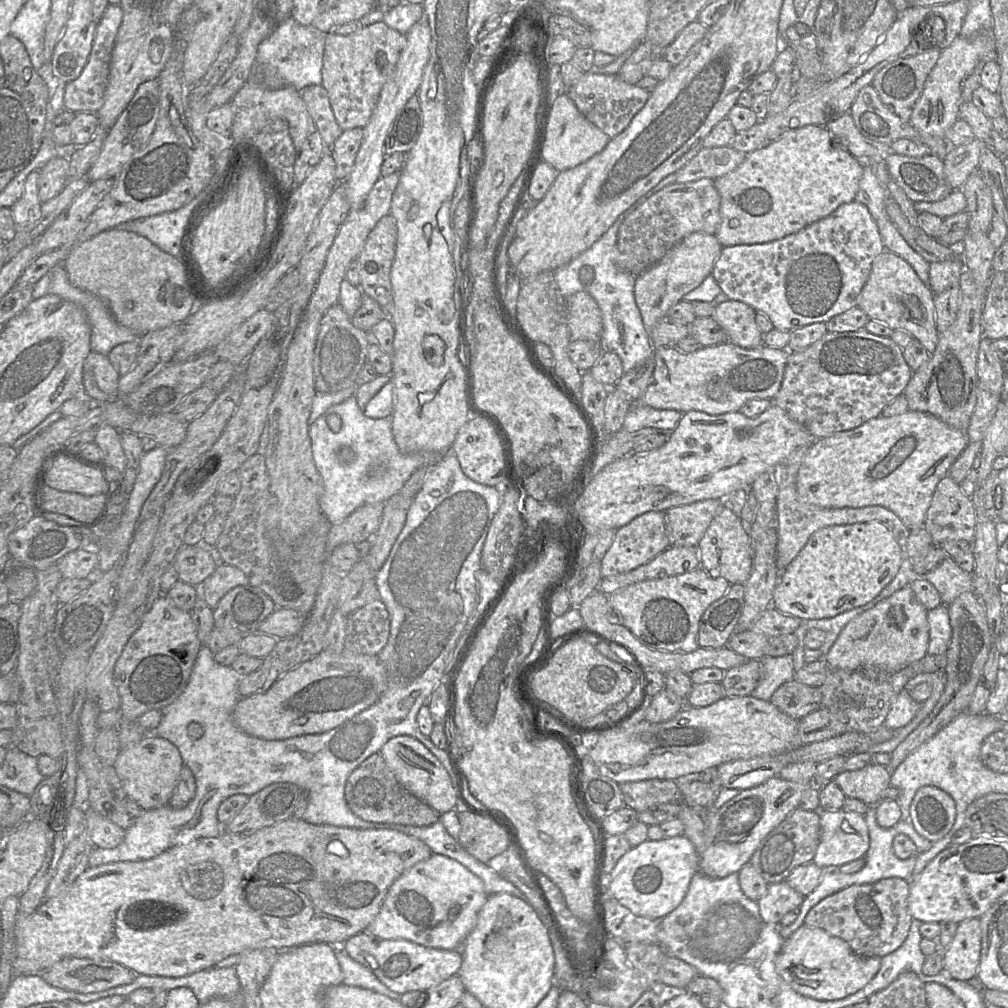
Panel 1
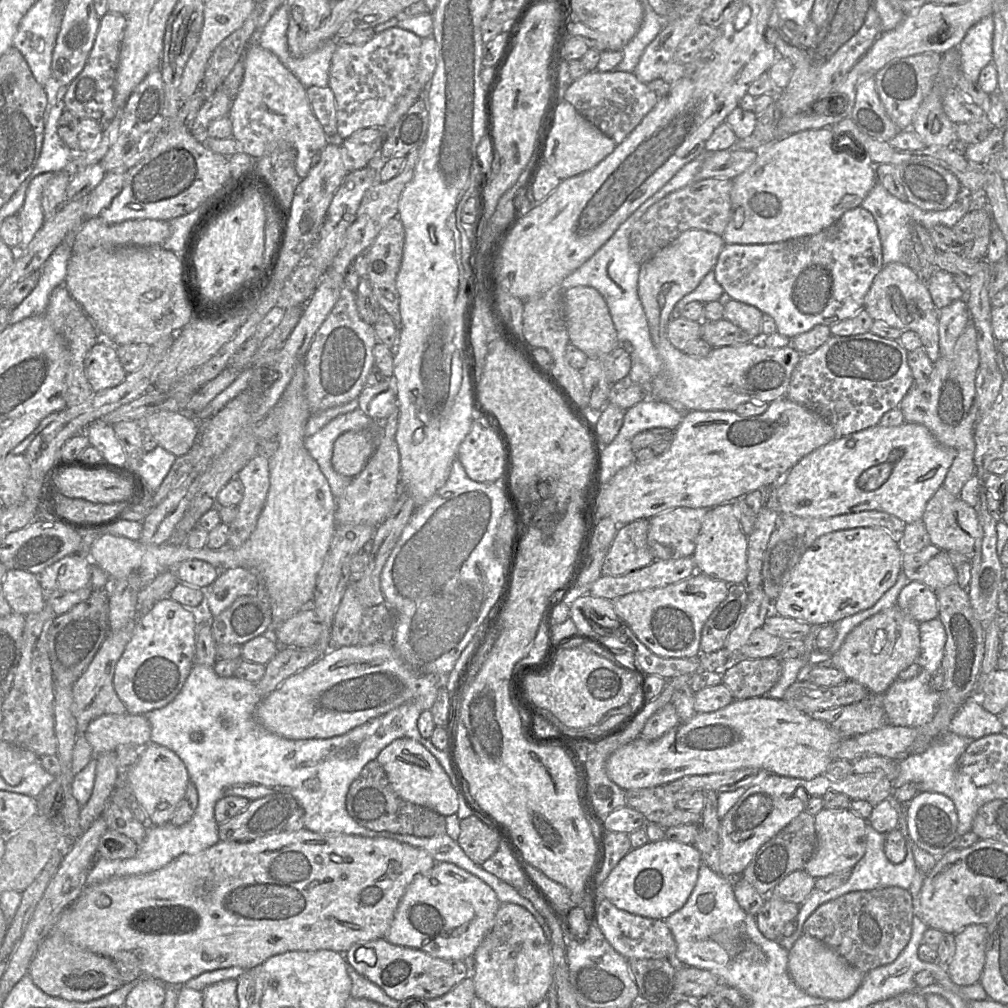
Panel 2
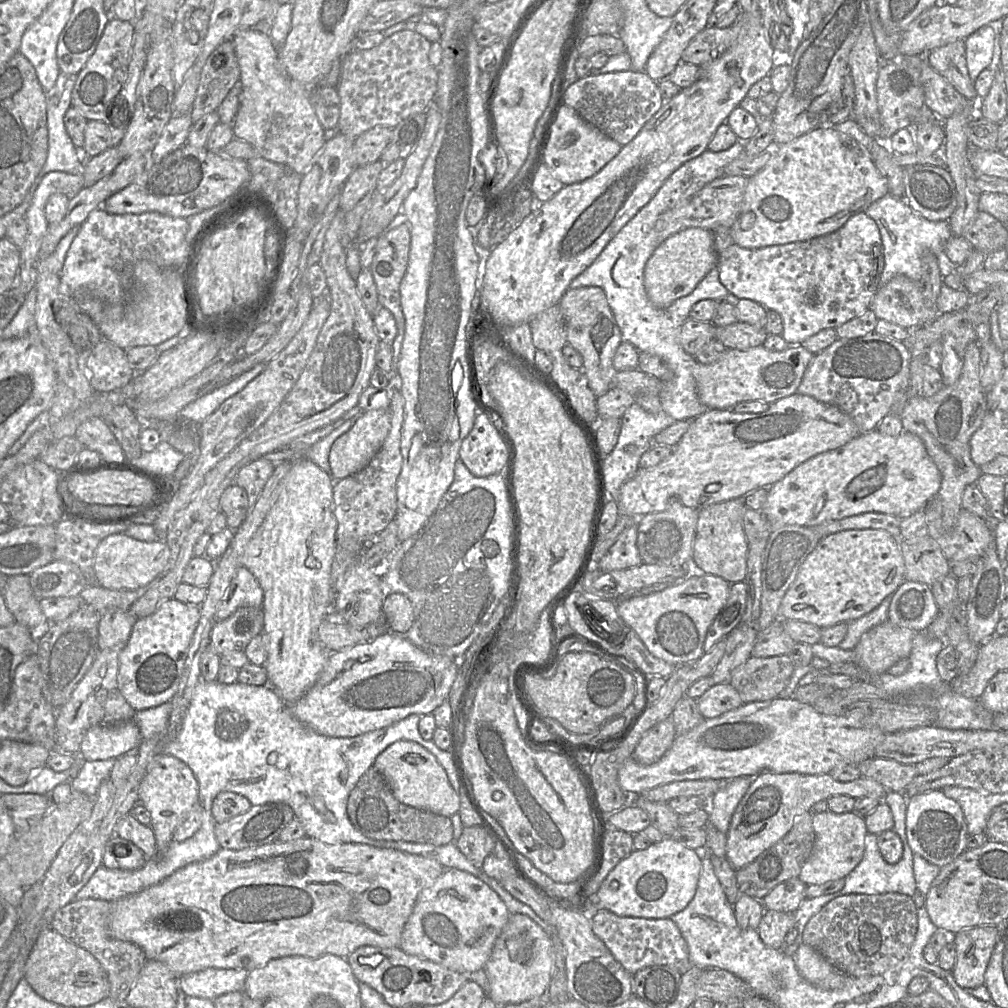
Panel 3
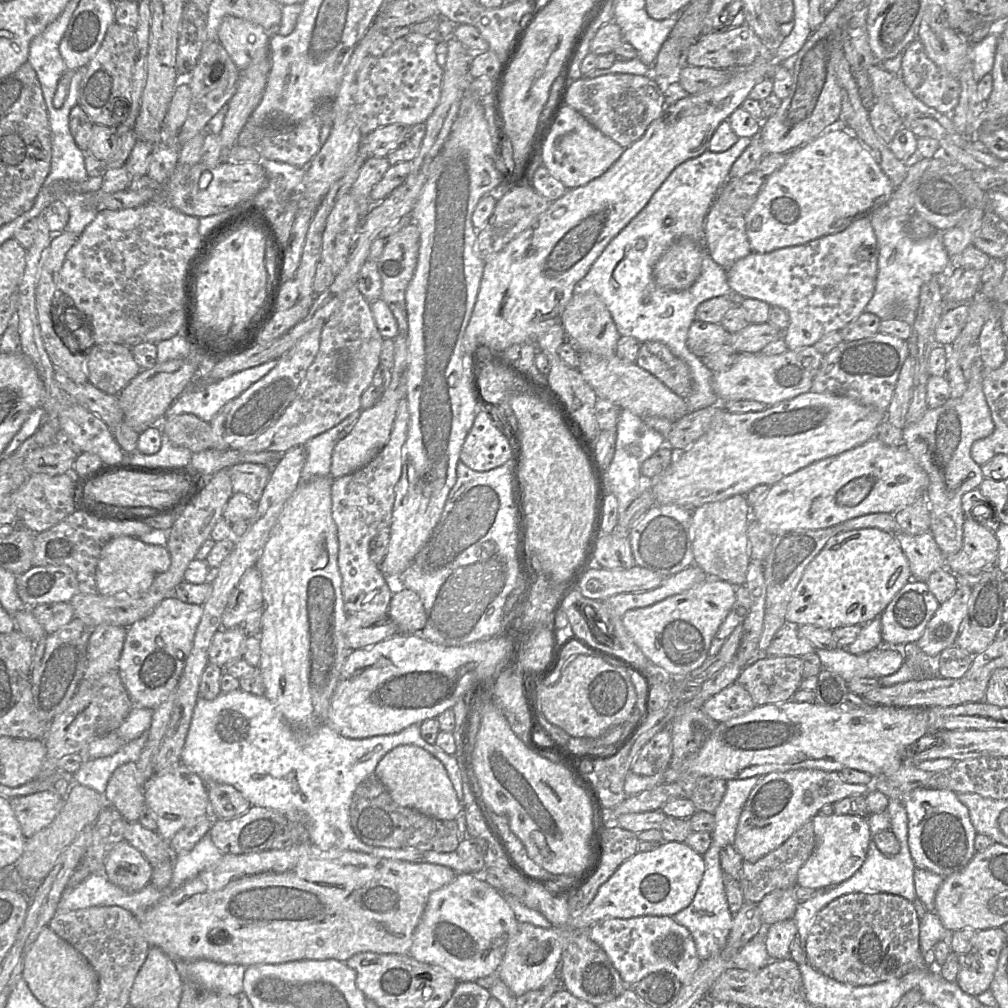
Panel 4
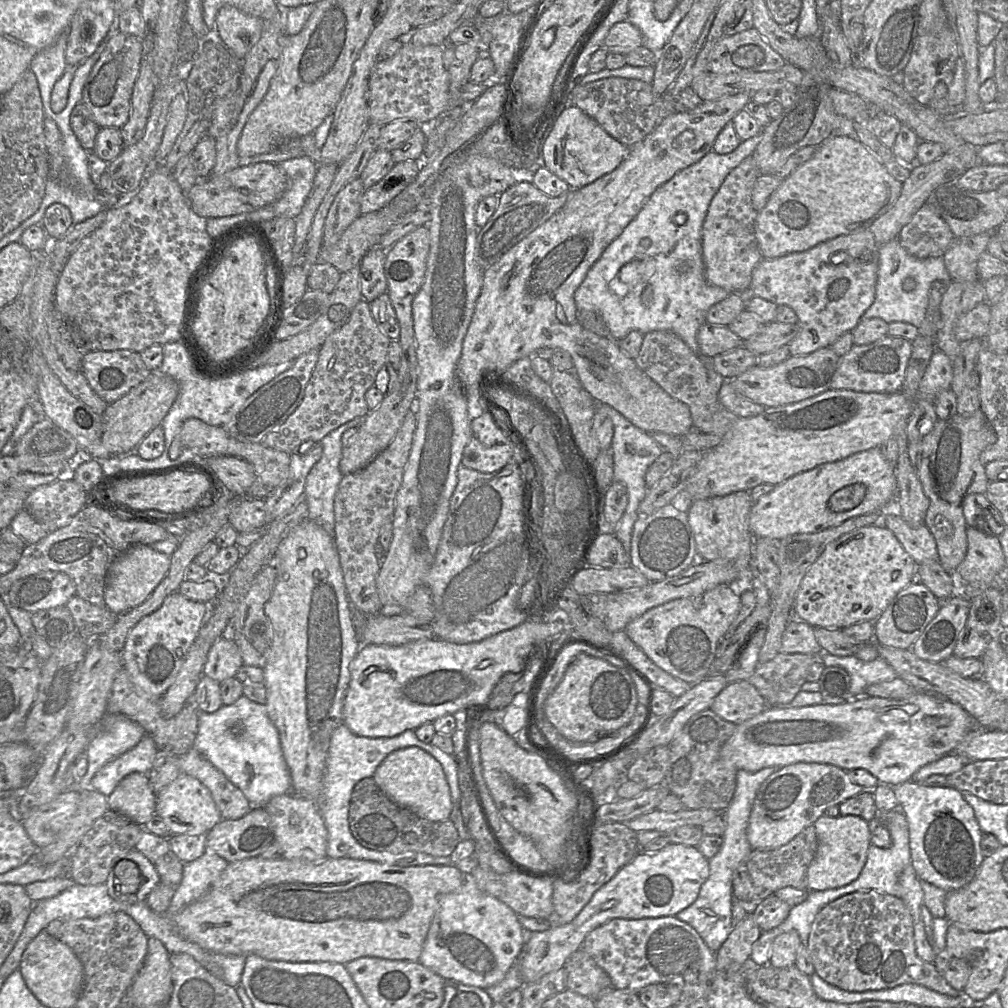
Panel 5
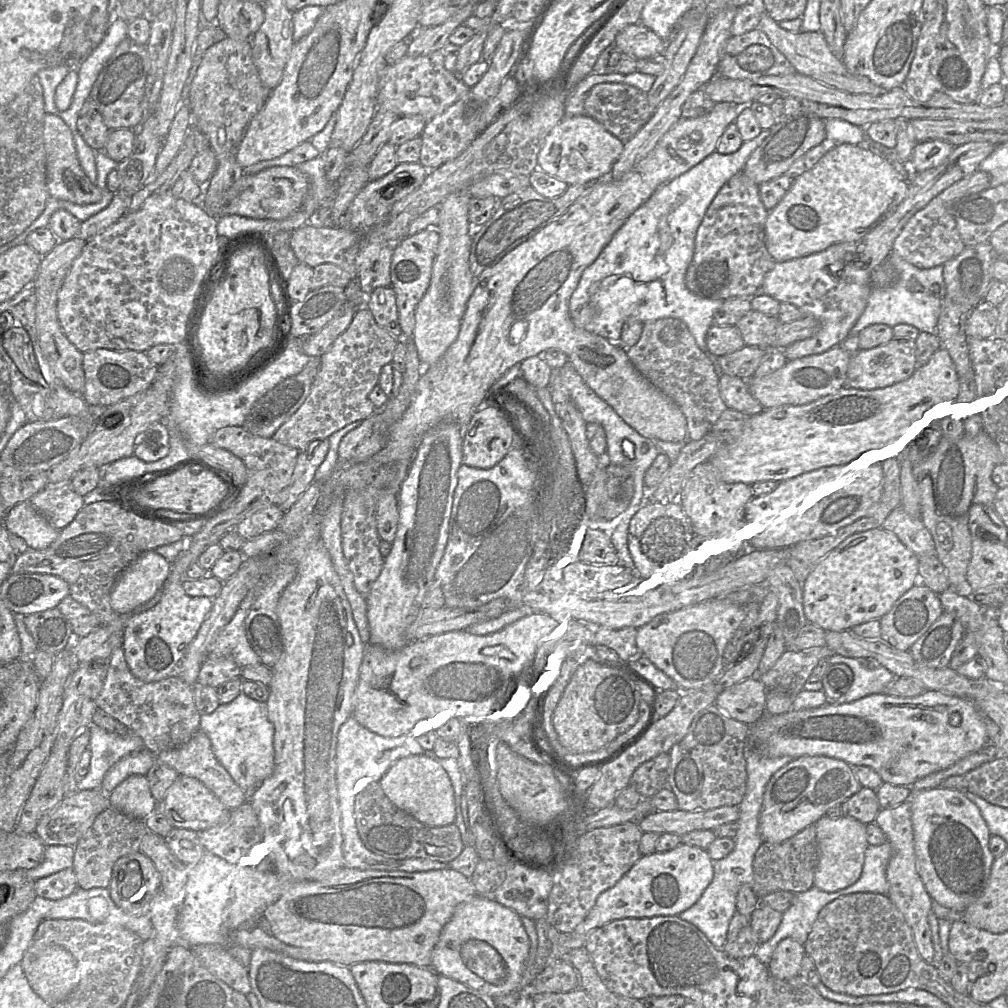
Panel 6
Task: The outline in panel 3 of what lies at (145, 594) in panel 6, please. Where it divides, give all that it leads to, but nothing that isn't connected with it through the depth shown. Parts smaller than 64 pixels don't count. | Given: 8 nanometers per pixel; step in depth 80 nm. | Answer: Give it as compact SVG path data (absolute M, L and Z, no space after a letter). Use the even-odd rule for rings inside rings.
M113 534L103 539L94 558L96 583L111 590L136 590L148 585L170 565L170 548L164 540L142 542L125 534Z

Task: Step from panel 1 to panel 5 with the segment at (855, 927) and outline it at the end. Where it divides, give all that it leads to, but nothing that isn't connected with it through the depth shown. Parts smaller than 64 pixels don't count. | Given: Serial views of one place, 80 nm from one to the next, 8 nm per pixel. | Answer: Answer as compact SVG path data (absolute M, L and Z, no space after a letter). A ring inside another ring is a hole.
M857 891L827 904L819 911L812 923L806 947L815 973L828 984L842 990L864 992L913 983L950 997L963 993L954 989L933 963L928 963L917 955L910 912L902 899L885 893Z

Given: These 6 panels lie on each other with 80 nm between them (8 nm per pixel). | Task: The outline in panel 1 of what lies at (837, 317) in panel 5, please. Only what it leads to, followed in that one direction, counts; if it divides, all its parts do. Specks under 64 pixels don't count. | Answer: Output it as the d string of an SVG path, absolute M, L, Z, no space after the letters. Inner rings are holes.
M856 200L840 205L832 214L822 218L800 231L785 236L781 239L766 243L758 244L741 244L734 246L724 246L721 250L720 256L716 260L712 275L722 292L726 294L729 300L736 300L751 306L756 312L765 313L772 322L775 329L780 331L791 332L795 329L817 323L827 323L831 318L840 315L851 308L857 307L858 296L860 295L872 268L874 259L884 251L884 244L877 226L869 209L862 203Z

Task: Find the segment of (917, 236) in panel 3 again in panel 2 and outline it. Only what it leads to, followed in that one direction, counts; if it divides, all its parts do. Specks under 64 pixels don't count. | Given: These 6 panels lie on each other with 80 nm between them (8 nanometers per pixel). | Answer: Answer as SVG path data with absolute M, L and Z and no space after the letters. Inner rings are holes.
M877 181L861 206L871 212L877 223L883 251L883 266L892 262L899 262L908 266L909 255L911 251L914 251L913 225L920 224L927 230L931 230L937 225L952 228L969 211L970 197L958 197L956 202L946 210L926 211L891 195L882 183Z

